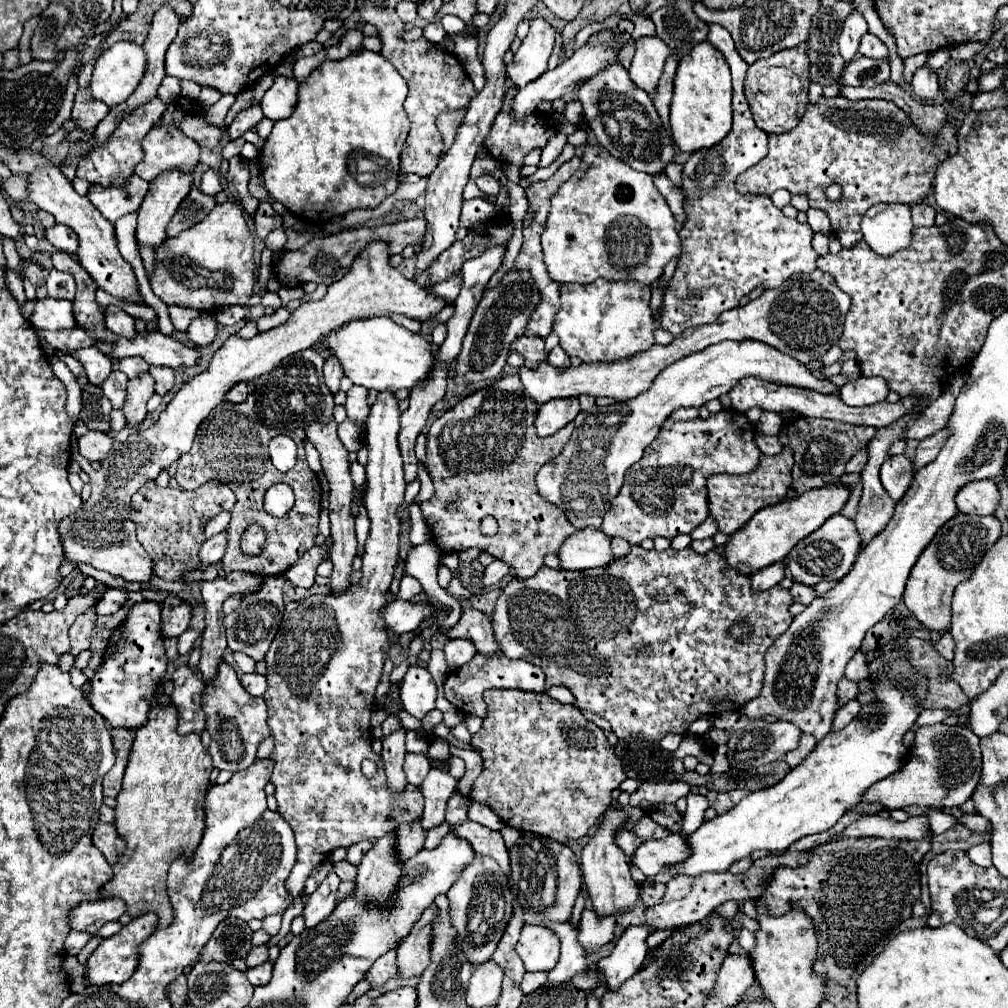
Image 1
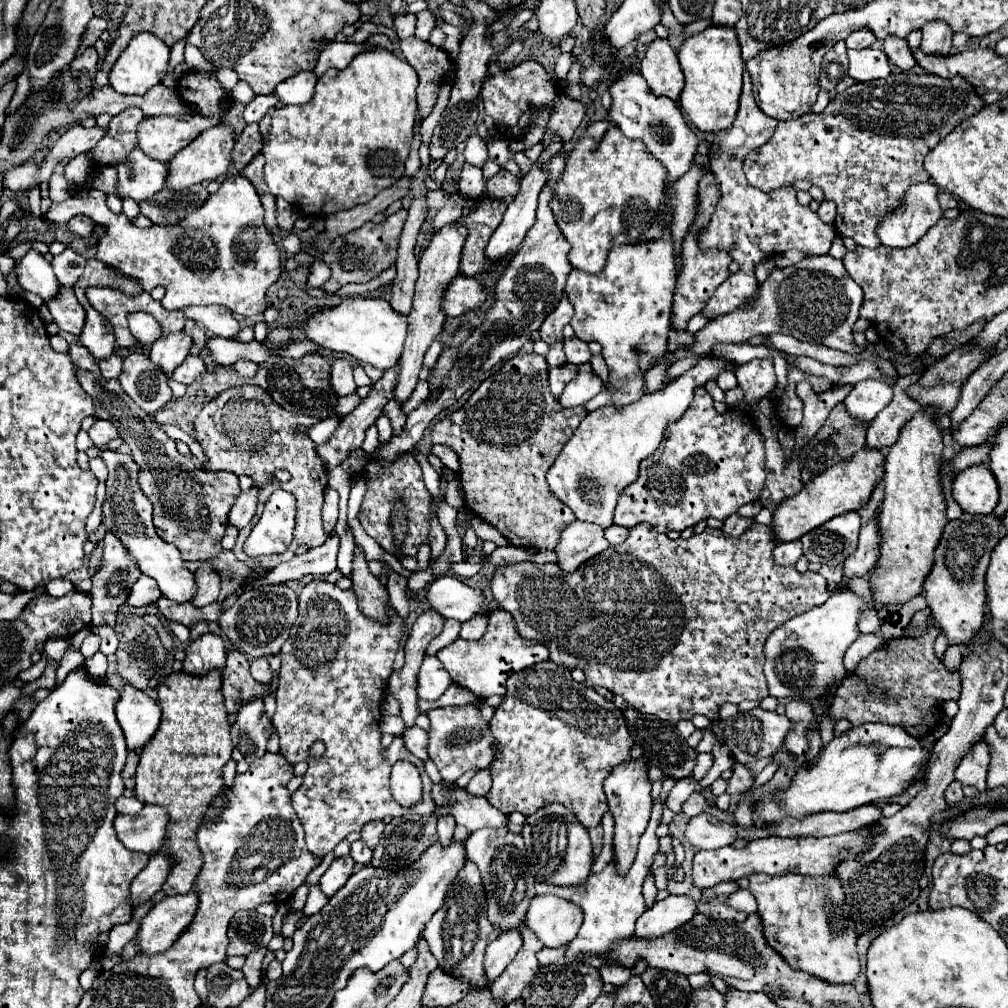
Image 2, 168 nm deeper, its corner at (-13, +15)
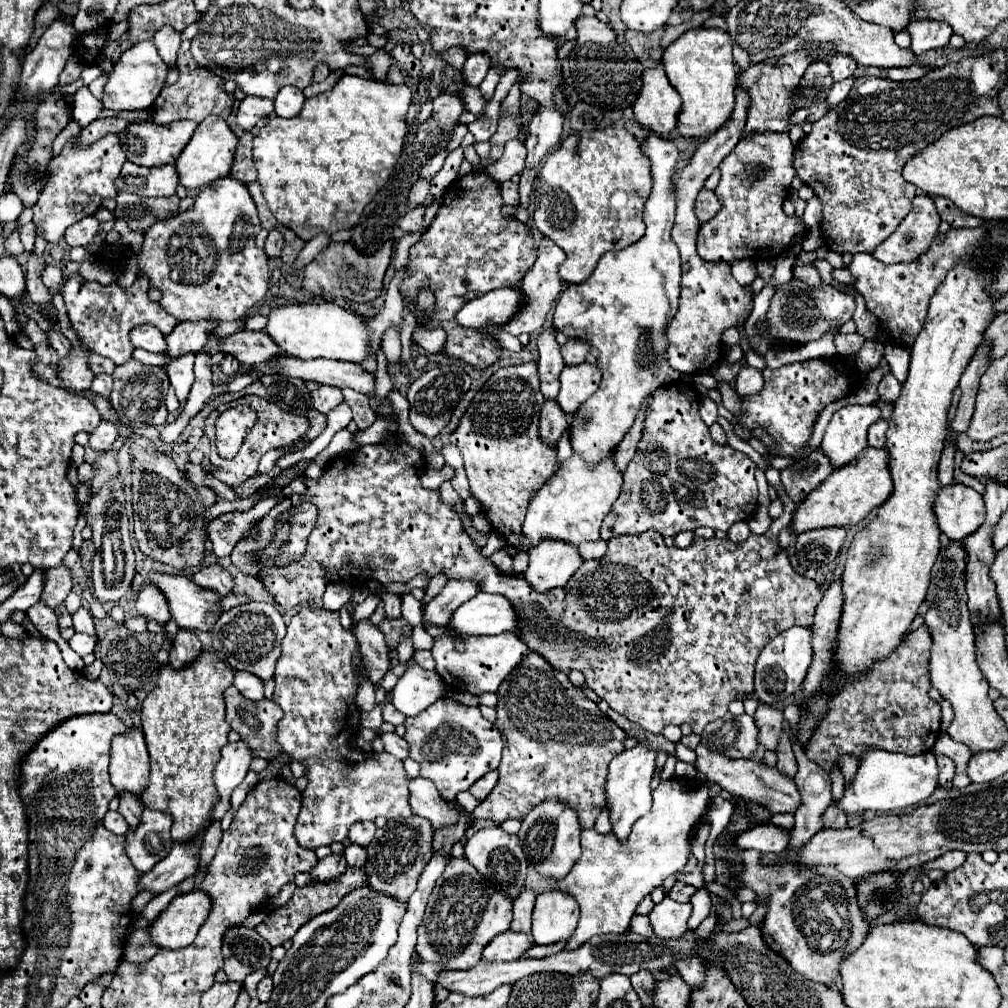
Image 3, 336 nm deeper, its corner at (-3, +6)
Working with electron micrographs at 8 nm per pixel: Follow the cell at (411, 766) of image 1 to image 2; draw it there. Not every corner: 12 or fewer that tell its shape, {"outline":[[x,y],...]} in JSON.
{"outline":[[420,727],[402,735],[410,753],[428,761],[428,733]]}

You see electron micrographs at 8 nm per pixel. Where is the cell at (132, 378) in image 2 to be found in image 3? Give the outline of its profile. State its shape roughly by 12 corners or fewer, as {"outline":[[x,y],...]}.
{"outline":[[138,360],[118,366],[110,394],[132,430],[162,426],[166,370]]}

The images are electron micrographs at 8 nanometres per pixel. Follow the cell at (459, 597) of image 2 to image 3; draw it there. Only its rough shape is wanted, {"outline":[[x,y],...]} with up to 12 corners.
{"outline":[[480,592],[454,612],[460,634],[520,634],[514,606]]}

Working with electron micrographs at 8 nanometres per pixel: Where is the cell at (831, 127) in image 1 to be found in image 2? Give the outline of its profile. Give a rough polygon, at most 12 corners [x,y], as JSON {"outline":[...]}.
{"outline":[[904,71],[780,121],[746,155],[764,193],[802,179],[838,235],[876,225],[984,103]]}

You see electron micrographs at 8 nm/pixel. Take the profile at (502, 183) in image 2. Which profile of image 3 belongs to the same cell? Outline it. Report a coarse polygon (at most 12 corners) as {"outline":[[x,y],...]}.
{"outline":[[504,182],[502,198],[508,206],[520,204],[518,184]]}

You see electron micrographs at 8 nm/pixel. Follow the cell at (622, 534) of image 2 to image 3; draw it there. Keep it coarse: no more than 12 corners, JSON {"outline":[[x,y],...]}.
{"outline":[[582,542],[578,554],[584,560],[598,560],[606,554],[606,542]]}

